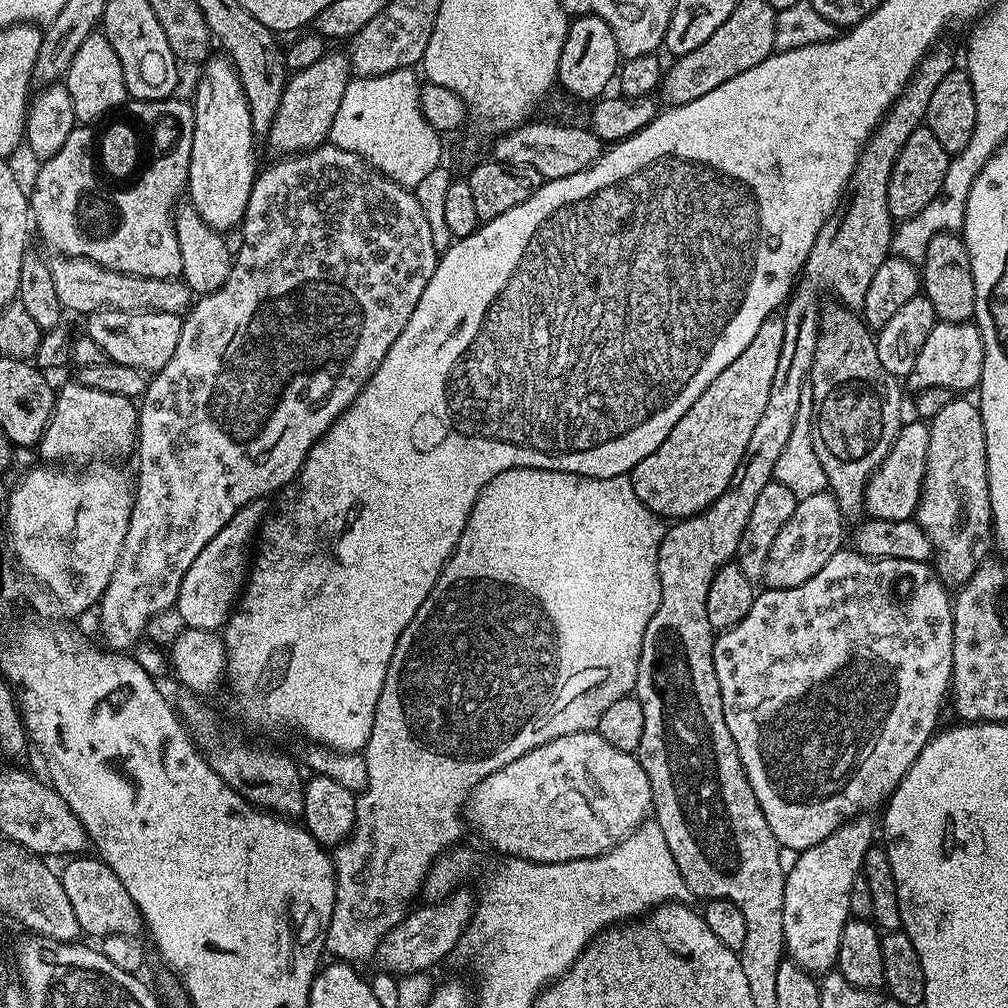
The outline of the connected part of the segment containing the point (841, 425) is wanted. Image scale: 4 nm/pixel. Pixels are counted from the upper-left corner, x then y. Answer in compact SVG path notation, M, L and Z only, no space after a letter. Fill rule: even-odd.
M825 303L820 313L820 337L814 350L810 383L814 394L812 407L812 437L814 454L826 470L828 488L838 502L840 513L845 518L863 517L864 488L868 480L876 473L876 467L886 458L894 446L896 435L900 432L904 412L904 396L900 393L901 381L882 366L876 349L876 337L867 324L853 309L839 303Z

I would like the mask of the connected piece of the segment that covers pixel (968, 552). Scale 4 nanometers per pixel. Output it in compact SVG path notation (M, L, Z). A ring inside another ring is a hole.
M953 398L949 404L942 406L942 410L938 410L936 417L928 424L928 429L930 430L930 450L926 454L926 474L924 475L924 485L920 495L920 505L916 507L916 515L914 517L916 523L922 526L922 530L930 538L932 547L935 549L934 568L939 573L940 579L948 586L959 586L966 583L974 574L974 570L978 570L978 566L989 555L990 549L994 544L992 507L990 506L990 490L988 489L988 463L986 462L986 434L982 426L979 407L973 401L971 404L970 401L964 399L968 398Z

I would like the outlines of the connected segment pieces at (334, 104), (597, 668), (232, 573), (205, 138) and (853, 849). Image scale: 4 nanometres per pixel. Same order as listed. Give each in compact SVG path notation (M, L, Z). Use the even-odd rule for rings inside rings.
M325 51L324 56L314 62L314 66L306 66L306 70L291 73L266 143L274 151L280 152L276 154L308 152L311 148L320 147L328 140L330 126L334 126L334 114L338 114L338 106L342 106L342 94L346 94L349 79L350 65L343 51Z
M511 468L498 474L482 489L438 582L434 582L426 602L418 606L418 614L410 618L406 630L402 630L386 670L386 680L382 682L374 726L362 749L368 782L356 797L356 824L348 839L335 845L330 852L332 868L336 872L336 897L334 914L324 936L327 955L332 955L329 957L344 962L364 960L379 949L380 941L391 928L404 921L413 907L412 899L421 895L424 880L432 865L441 854L447 853L455 845L452 843L466 829L462 813L468 795L474 786L478 786L478 782L482 782L482 778L494 774L494 770L502 770L502 766L522 758L522 754L554 738L596 730L602 714L614 702L635 693L642 638L662 598L662 586L658 578L658 546L662 546L665 531L665 521L651 512L640 501L638 494L634 494L634 486L628 476L590 478L573 472L551 472L545 468Z
M260 502L242 506L242 510L238 510L238 514L234 514L234 518L230 518L230 522L226 522L226 526L222 526L222 530L218 530L206 546L202 546L202 550L198 550L194 562L190 562L182 584L178 586L178 598L174 605L187 627L214 632L228 623L228 617L232 615L248 579L254 541L266 515L264 506Z
M223 55L215 56L203 61L199 69L200 81L196 84L196 100L192 104L194 142L190 146L186 196L198 214L202 214L202 222L224 234L227 228L235 224L237 227L244 219L244 211L250 202L250 190L258 175L258 140L252 130L250 106L236 67Z
M859 815L847 824L838 826L828 838L817 845L801 851L796 861L790 864L784 878L784 905L782 906L782 926L784 927L784 946L787 955L798 966L813 974L823 974L836 963L838 942L842 942L842 930L850 918L850 886L861 875L868 849L873 847L878 828L868 821L867 815Z

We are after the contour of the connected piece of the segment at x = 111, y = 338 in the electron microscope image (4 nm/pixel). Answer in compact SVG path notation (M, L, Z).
M102 308L98 312L91 313L87 320L86 334L94 338L94 342L102 349L107 359L122 362L124 366L141 368L149 374L159 372L162 366L166 366L166 362L170 362L174 354L174 346L178 346L182 323L181 317L175 312L127 312L117 308Z

